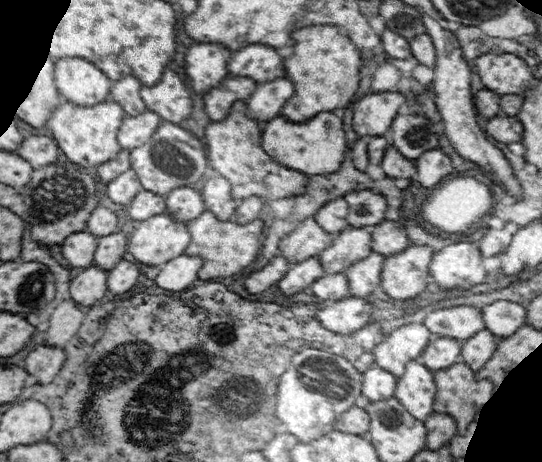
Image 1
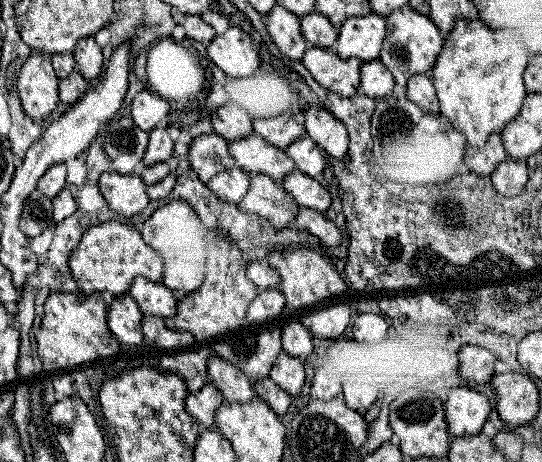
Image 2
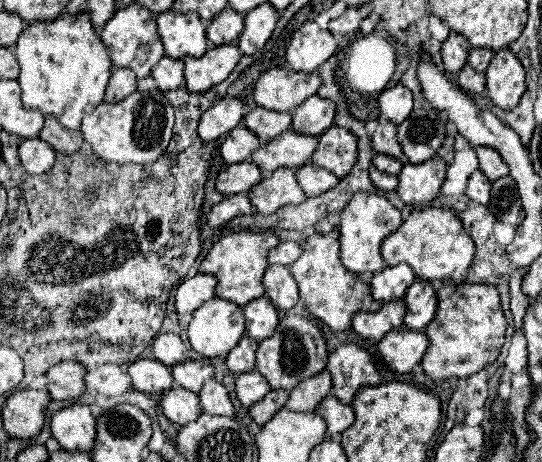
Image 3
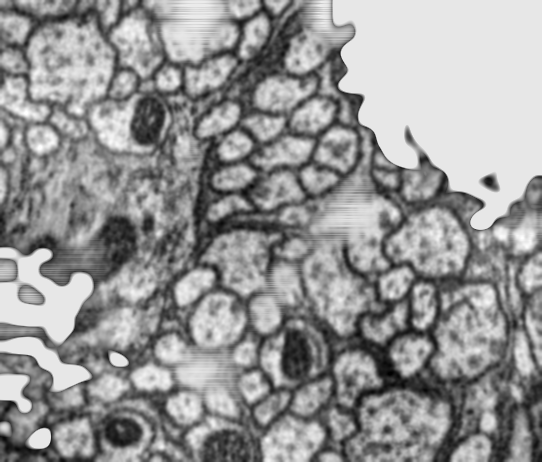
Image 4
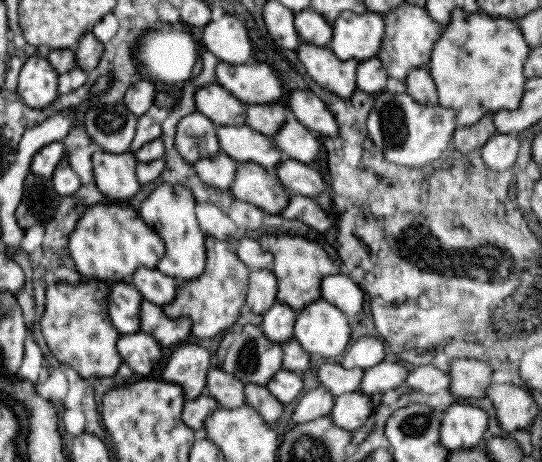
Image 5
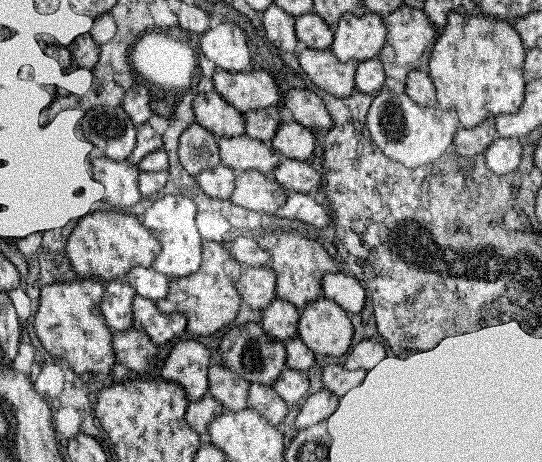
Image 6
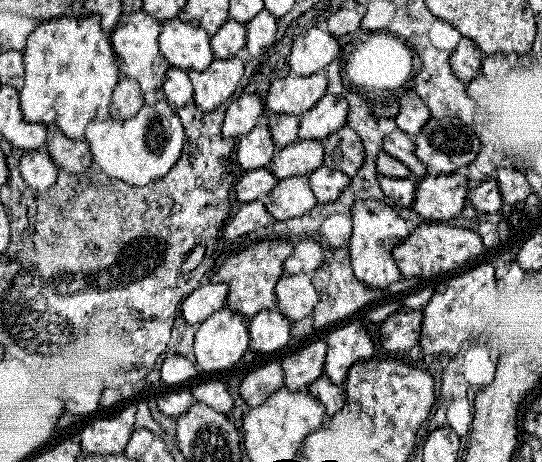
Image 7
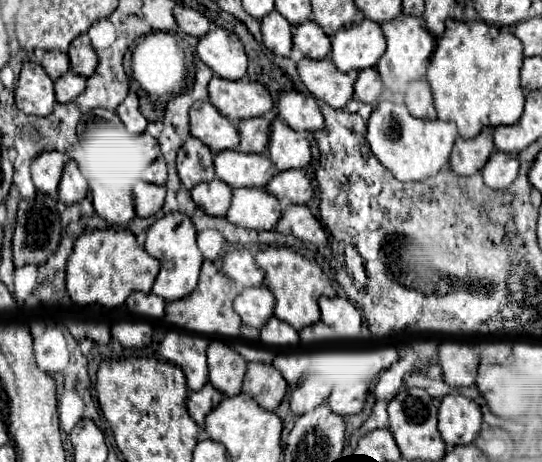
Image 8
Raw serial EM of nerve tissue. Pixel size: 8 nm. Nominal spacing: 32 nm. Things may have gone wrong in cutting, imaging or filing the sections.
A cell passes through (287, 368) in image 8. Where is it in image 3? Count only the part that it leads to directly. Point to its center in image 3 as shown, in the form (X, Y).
(250, 387)

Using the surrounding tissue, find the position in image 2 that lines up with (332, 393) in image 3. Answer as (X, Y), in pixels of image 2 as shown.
(207, 380)

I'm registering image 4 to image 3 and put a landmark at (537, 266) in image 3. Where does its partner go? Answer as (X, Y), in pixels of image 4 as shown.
(532, 263)

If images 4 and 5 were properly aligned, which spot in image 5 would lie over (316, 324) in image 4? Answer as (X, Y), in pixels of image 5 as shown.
(232, 326)

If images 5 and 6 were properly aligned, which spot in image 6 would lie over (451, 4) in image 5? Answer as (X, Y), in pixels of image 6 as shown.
(449, 6)

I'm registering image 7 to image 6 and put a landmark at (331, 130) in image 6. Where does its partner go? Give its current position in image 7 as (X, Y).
(219, 144)

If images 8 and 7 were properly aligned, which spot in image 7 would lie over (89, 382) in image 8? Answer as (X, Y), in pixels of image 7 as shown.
(440, 391)

